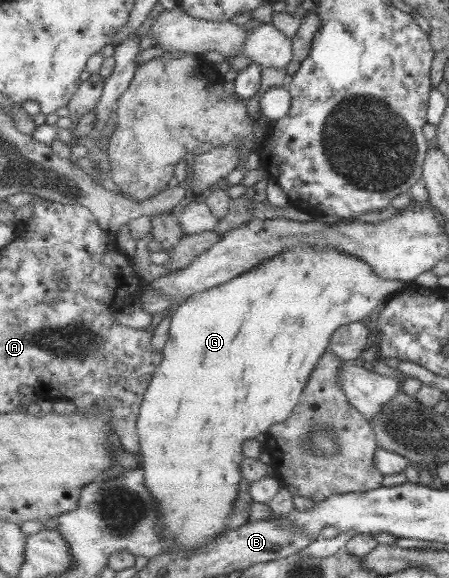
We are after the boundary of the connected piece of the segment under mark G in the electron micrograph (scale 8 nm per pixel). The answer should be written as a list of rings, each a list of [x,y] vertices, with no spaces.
[[[300,244],[284,249],[282,253],[265,260],[256,268],[237,276],[232,281],[191,296],[178,306],[177,311],[172,315],[170,338],[163,350],[163,362],[153,375],[151,387],[148,388],[144,397],[137,420],[145,484],[159,506],[159,530],[161,530],[162,536],[175,542],[173,549],[168,553],[185,554],[185,552],[199,550],[201,546],[215,542],[215,538],[227,529],[226,524],[230,520],[230,514],[234,512],[234,502],[238,500],[238,490],[240,490],[240,482],[243,478],[241,462],[244,457],[245,441],[252,438],[263,439],[275,424],[289,420],[295,414],[296,405],[300,402],[305,392],[304,389],[307,388],[311,374],[315,371],[320,359],[327,353],[332,335],[338,328],[356,321],[371,322],[382,306],[380,304],[382,298],[390,297],[404,286],[403,281],[380,278],[370,263],[355,256],[340,253],[334,249],[334,246],[312,245],[312,247],[308,247],[308,245]]]

